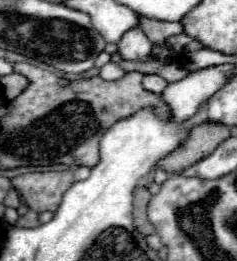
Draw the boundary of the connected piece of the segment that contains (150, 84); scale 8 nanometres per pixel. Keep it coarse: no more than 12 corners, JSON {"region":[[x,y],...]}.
{"region":[[156,74],[143,76],[147,91],[161,94],[168,83]]}

